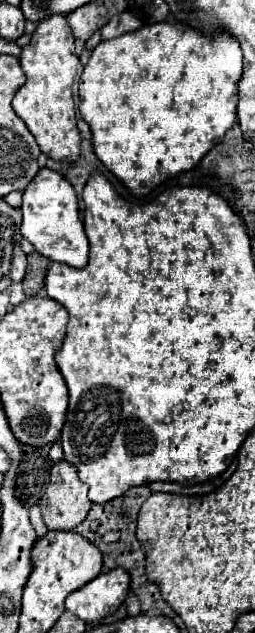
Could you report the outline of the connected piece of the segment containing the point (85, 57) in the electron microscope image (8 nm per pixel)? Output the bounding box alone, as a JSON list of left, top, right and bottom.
[79,31,101,65]

